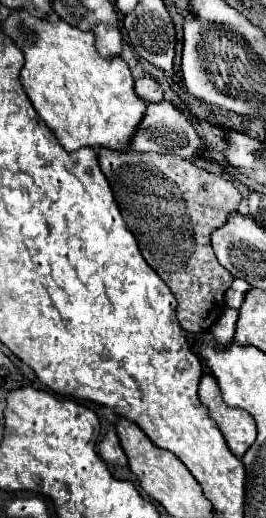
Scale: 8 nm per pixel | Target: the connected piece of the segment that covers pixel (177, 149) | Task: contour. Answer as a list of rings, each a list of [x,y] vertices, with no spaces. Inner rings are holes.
[[[157,102],[157,104],[147,104],[145,116],[141,124],[137,126],[137,132],[133,134],[133,140],[129,144],[131,150],[141,150],[141,152],[159,152],[159,154],[169,154],[169,156],[181,156],[181,158],[191,158],[201,154],[203,142],[197,136],[195,128],[191,122],[169,102]]]

